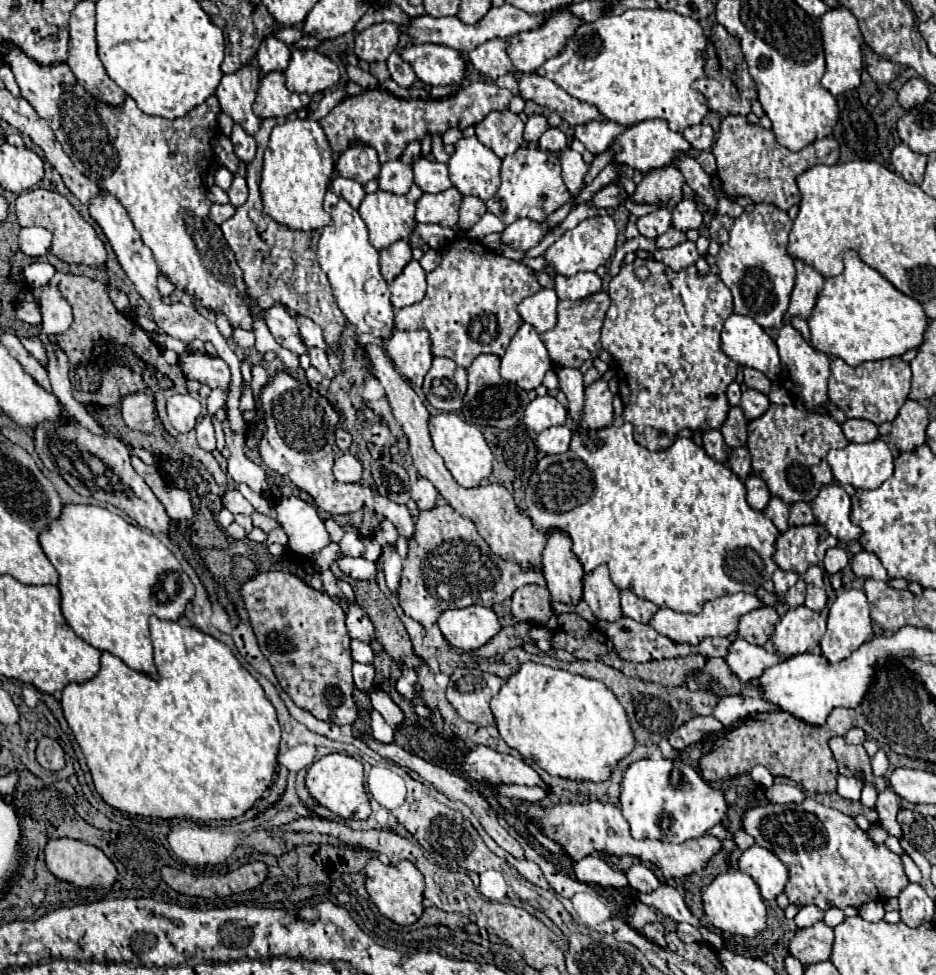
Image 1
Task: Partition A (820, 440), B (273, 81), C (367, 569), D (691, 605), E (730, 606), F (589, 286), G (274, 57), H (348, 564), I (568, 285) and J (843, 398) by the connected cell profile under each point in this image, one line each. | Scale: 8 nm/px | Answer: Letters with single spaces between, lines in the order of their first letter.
A
B
C H
D
E
F I
G
J

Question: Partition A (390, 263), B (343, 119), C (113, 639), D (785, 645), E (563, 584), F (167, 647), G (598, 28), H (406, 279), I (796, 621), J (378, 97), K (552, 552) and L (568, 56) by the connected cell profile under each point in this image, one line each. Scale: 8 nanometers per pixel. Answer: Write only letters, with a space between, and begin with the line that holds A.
A
B J
C
D I
E K
F
G L
H

